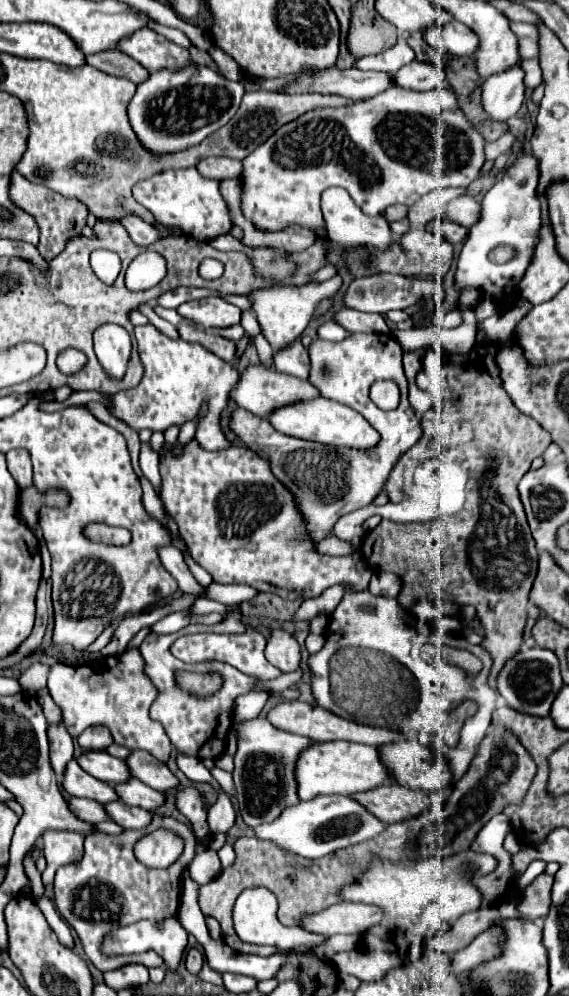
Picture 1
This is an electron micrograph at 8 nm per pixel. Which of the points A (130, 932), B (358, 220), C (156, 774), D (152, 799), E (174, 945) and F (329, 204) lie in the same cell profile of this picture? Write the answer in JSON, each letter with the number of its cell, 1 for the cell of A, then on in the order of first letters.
{"A":1,"B":2,"C":3,"D":4,"E":1,"F":2}

